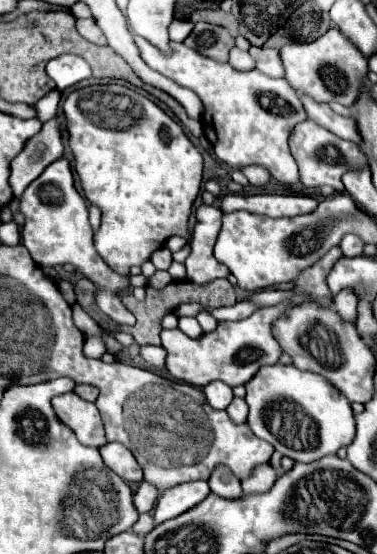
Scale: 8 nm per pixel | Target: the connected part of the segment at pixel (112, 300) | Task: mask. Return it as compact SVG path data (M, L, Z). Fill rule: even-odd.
M65 158L53 162L33 184L27 186L27 190L19 198L19 212L25 216L21 236L31 258L41 266L73 264L79 274L83 274L95 284L97 308L119 326L133 326L135 318L123 306L119 296L123 290L131 286L131 282L127 276L109 270L109 266L105 266L105 262L99 256L95 256L93 240L91 240L91 224L87 218L87 204L81 198L81 194L75 190L73 174Z

